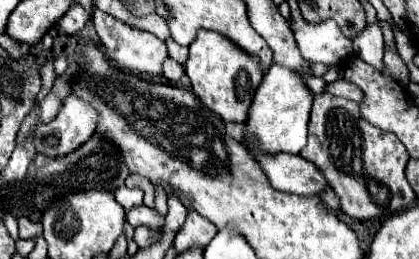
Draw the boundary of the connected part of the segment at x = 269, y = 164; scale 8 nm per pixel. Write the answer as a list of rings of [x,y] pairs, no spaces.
[[[245,143],[249,153],[255,153],[255,159],[267,173],[271,185],[279,191],[289,191],[305,197],[321,195],[329,189],[329,183],[321,175],[321,171],[301,155],[291,153],[277,153],[277,155],[263,155],[257,153],[249,143]]]

